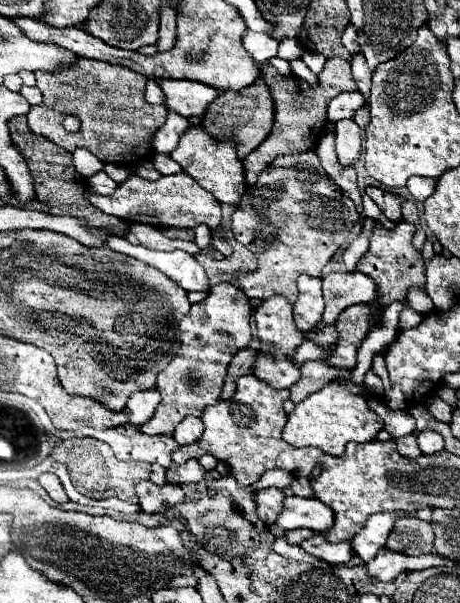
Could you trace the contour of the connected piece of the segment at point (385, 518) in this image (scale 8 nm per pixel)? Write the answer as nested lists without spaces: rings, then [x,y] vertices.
[[[399,510],[397,512],[379,512],[379,514],[369,516],[363,530],[351,540],[353,552],[359,554],[363,558],[363,562],[371,562],[377,556],[379,548],[385,546],[387,536],[393,530],[393,524],[403,516],[407,516],[407,514],[399,512]]]

